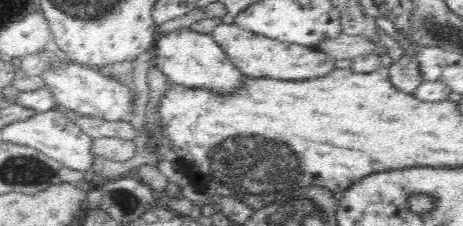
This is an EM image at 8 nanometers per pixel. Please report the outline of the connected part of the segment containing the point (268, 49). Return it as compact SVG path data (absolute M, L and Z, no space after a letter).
M220 23L210 33L214 41L230 58L230 62L238 67L242 73L252 77L266 77L276 80L308 80L326 76L336 70L335 59L328 53L310 47L303 47L296 43L283 43L266 36L254 34L237 24Z

